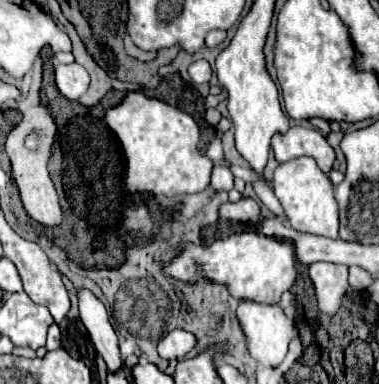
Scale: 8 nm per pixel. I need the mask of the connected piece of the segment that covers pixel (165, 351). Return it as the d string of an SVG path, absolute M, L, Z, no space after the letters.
M173 330L159 340L159 356L165 360L179 360L195 346L195 338L189 332Z

